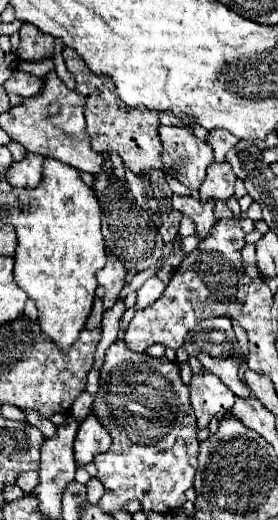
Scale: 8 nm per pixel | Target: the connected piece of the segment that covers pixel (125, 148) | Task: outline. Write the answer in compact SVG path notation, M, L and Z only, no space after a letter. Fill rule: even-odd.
M63 48L63 58L67 64L67 70L73 74L77 92L85 96L85 120L87 120L87 134L91 138L91 148L97 152L103 150L115 150L125 166L143 176L151 170L163 170L161 160L161 138L159 138L159 112L147 110L145 106L131 108L119 96L115 94L115 86L111 86L111 78L103 78L101 74L91 74L83 62L79 62L79 56L75 52Z

